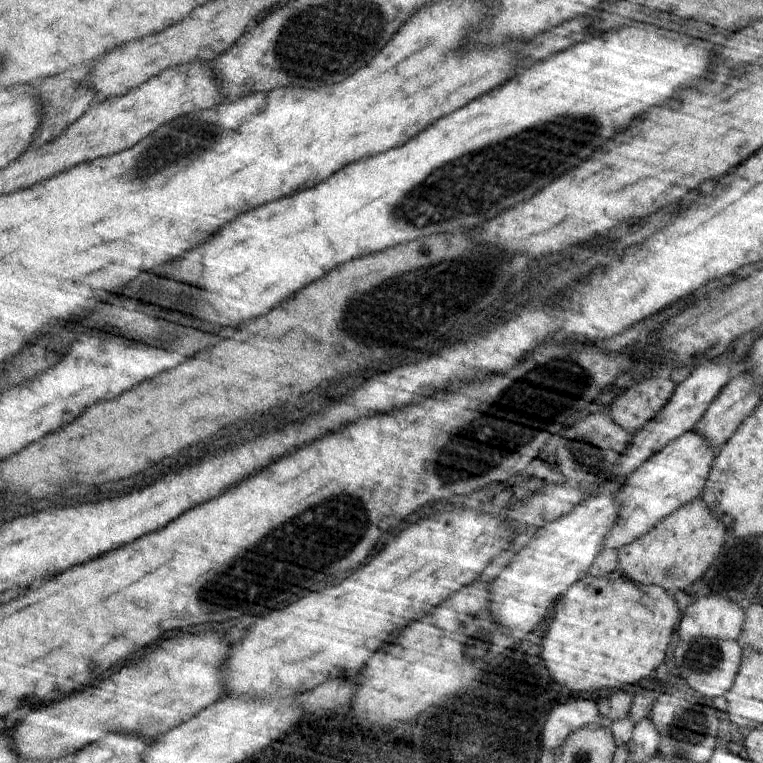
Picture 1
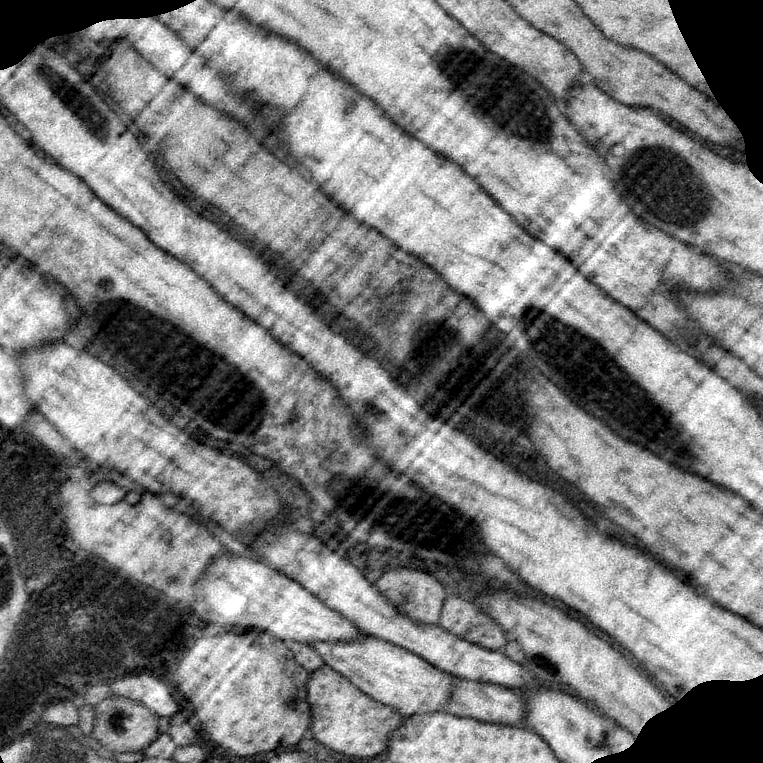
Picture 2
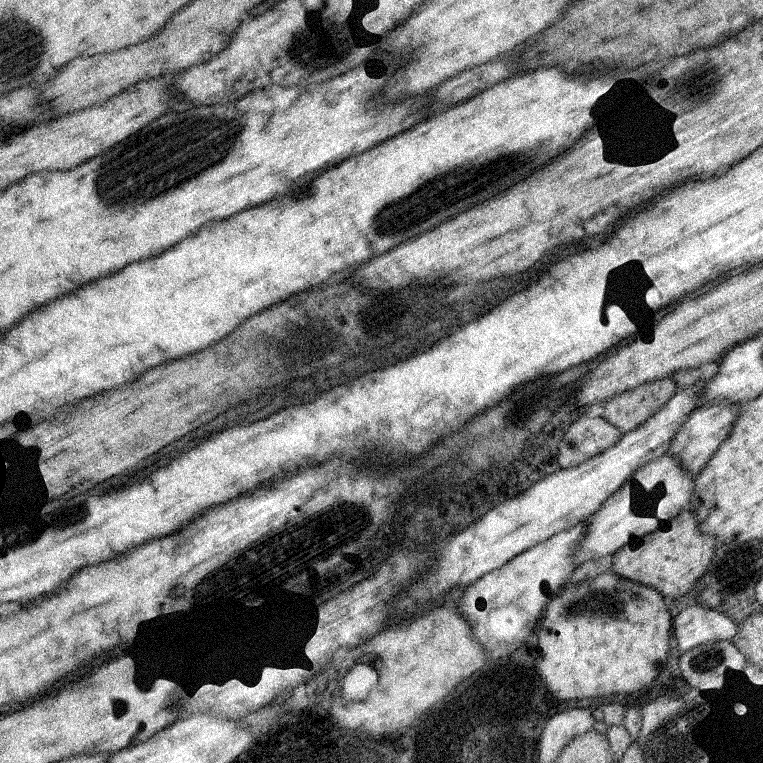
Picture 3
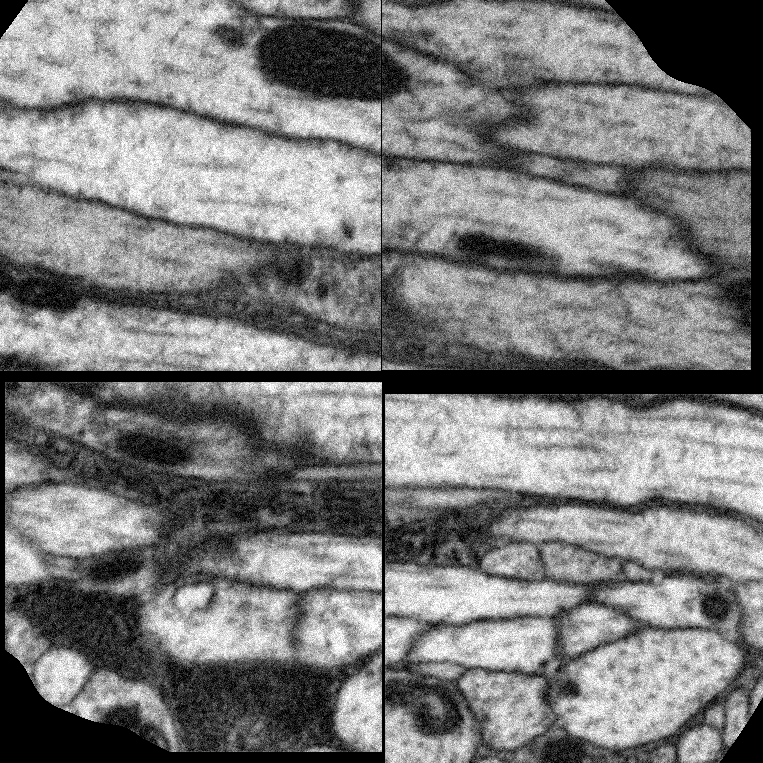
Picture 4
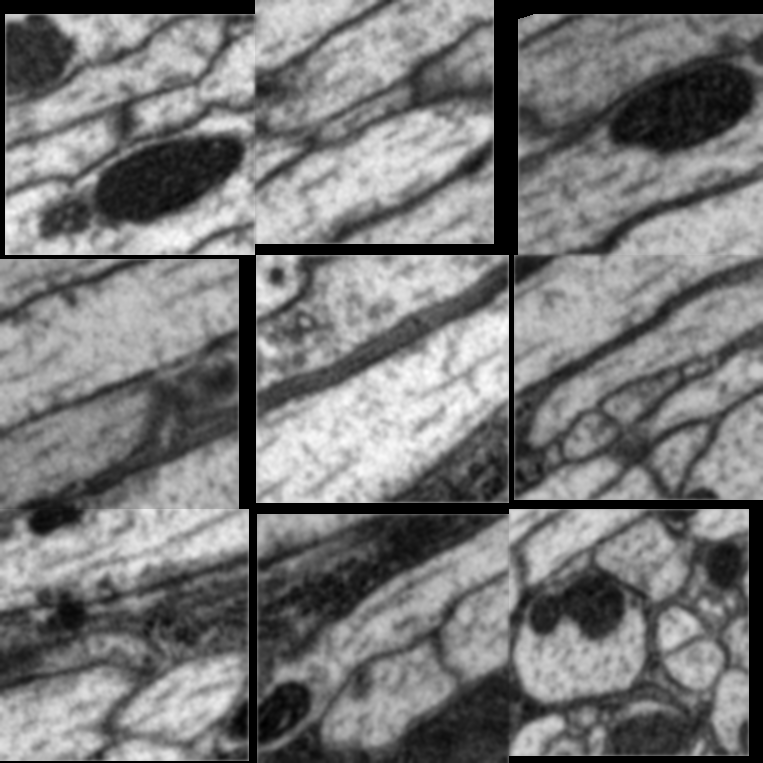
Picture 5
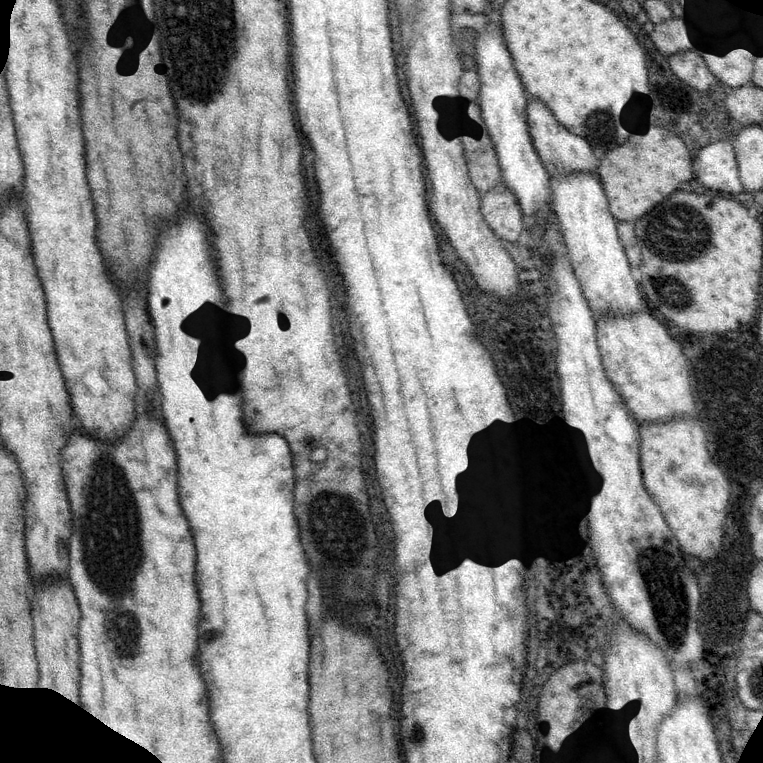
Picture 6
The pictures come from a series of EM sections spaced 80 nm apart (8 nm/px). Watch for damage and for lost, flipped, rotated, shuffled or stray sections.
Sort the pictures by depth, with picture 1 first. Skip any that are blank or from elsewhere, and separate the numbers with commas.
1, 2, 3, 4, 5, 6

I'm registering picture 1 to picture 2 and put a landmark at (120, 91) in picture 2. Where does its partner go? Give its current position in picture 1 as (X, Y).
(8, 497)

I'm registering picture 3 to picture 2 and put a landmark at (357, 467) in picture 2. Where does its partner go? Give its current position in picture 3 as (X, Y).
(449, 440)

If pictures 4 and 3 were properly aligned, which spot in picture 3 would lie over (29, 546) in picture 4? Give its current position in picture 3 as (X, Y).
(196, 734)

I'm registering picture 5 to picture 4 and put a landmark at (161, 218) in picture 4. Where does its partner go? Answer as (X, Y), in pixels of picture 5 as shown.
(98, 392)

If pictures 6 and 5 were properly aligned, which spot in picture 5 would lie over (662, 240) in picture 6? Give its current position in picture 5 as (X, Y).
(585, 599)

